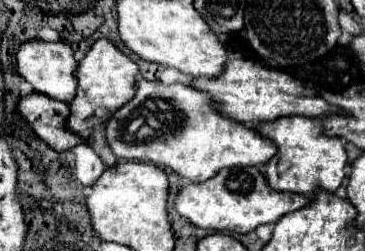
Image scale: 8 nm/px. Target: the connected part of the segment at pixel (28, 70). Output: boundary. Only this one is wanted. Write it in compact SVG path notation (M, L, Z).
M33 39L33 41L25 41L21 43L19 51L17 51L17 73L27 79L35 91L49 95L51 99L59 99L63 103L69 103L75 97L75 89L77 89L77 81L73 77L77 67L77 61L73 57L73 49L61 41L41 41L41 39Z

